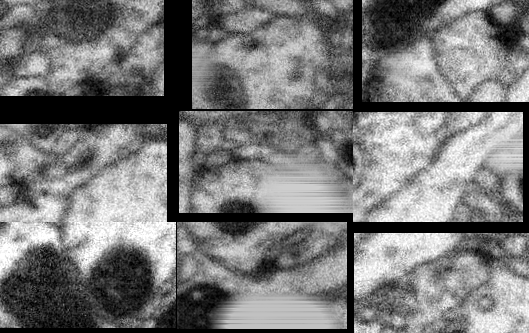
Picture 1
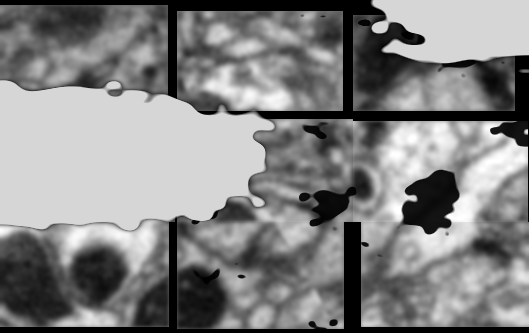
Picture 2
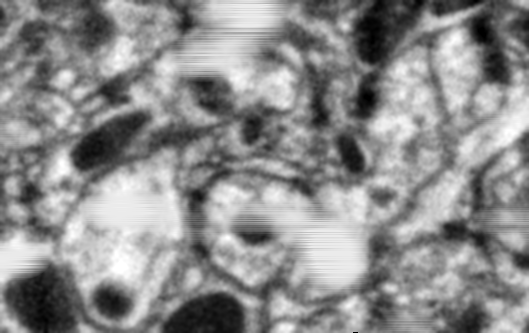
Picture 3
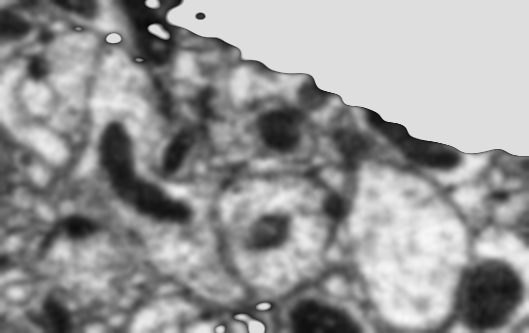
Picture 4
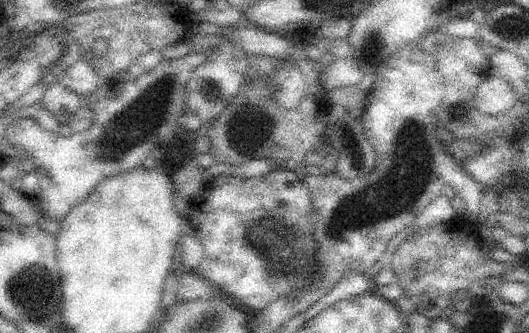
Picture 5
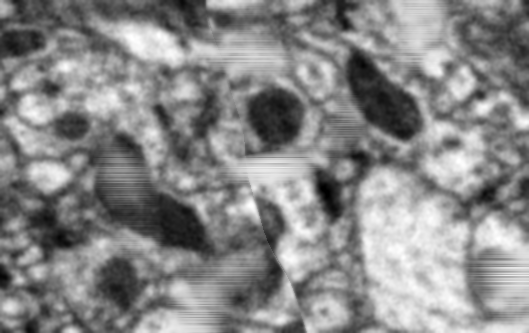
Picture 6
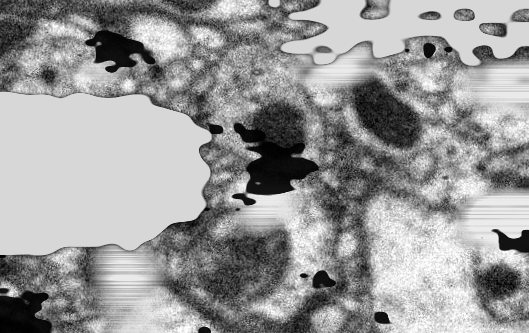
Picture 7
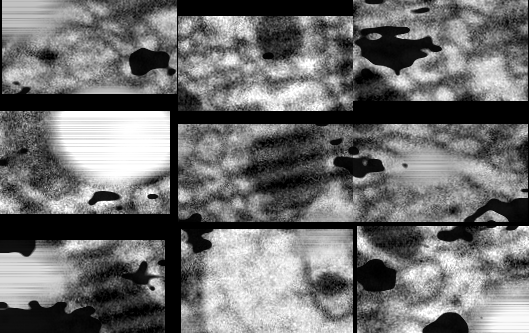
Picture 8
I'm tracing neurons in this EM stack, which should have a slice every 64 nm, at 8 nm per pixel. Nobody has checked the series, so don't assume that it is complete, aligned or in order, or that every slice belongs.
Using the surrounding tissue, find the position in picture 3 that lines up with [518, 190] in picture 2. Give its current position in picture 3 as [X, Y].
[508, 164]

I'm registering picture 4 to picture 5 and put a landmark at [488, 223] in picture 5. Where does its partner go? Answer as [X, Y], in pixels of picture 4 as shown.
[40, 223]

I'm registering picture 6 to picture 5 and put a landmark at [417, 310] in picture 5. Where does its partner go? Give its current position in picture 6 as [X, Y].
[114, 324]

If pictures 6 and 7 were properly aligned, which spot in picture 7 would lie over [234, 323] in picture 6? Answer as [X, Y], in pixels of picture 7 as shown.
[231, 309]

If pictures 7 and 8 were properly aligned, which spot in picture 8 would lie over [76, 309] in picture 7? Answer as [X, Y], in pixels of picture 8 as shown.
[254, 211]

